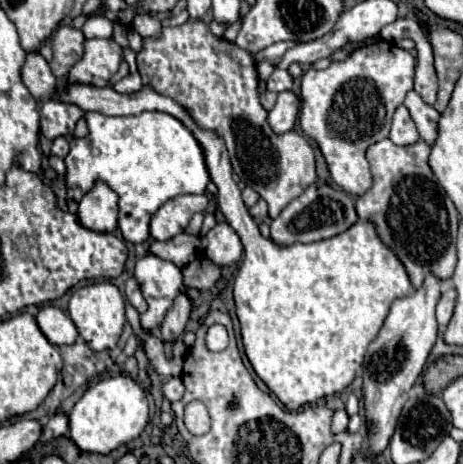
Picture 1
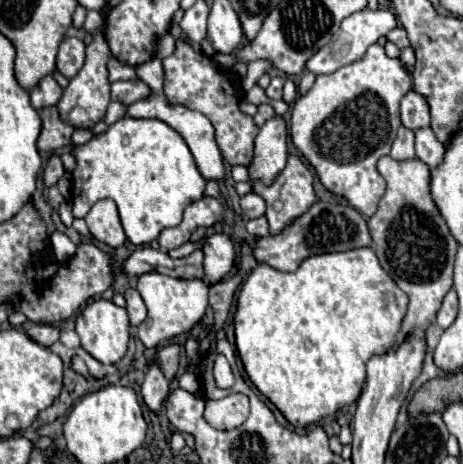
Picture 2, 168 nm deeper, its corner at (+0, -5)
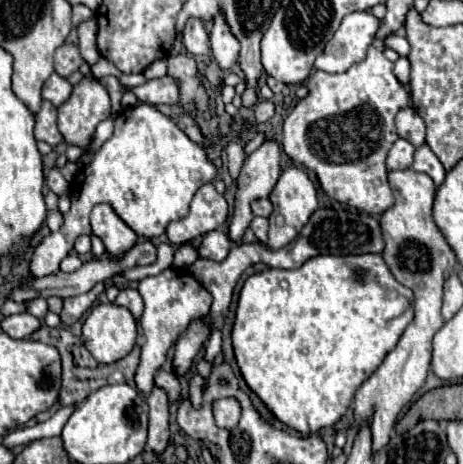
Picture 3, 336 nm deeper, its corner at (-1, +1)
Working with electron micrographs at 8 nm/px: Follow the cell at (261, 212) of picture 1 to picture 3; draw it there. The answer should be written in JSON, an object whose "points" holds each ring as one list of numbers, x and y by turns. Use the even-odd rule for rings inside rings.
{"points":[[253,218,251,230,255,232,257,240,265,244,265,242,267,242,267,232,269,232,269,220,267,220,267,218]]}

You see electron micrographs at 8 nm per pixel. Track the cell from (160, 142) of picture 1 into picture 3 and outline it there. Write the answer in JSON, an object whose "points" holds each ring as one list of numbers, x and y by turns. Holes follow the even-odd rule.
{"points":[[137,104,125,112,121,112,115,120,115,132,113,136,101,146,101,150,95,154,93,162,89,166,85,166,81,170,81,174,77,176,77,180,71,184,73,186,73,194,69,194,71,198,71,210,65,214,65,222,61,226,59,232,47,236,35,250,29,262,31,274,33,276,49,276,59,272,59,262,73,250,73,244,79,236,87,234,89,236,89,226,87,226,87,218,93,210,95,204,109,204,113,206,115,214,141,238,153,238,153,236,161,236,167,228,169,222,185,218,189,212,189,204,195,196,195,192,211,182,217,174,215,164,207,158,205,148,195,144,169,116,165,116,163,112,159,112,155,106,151,104]]}

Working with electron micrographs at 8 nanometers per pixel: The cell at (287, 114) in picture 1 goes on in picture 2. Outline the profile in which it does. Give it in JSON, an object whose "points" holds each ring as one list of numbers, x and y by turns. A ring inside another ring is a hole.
{"points":[[282,116,270,118,258,132,254,144,254,162,248,168,250,180,270,184,274,176,286,166,288,156,288,128]]}

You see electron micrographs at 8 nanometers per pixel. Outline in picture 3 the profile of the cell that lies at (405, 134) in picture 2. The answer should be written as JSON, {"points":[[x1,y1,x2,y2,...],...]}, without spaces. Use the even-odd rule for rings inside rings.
{"points":[[399,138,387,154,387,172,409,168,413,164,413,152,415,152,415,148,409,142,403,142]]}

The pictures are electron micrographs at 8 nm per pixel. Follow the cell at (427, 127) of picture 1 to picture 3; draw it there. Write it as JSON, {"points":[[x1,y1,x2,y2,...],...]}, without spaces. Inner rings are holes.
{"points":[[421,146,419,150,415,150,415,162,411,166,415,172,423,172,427,174,435,186,441,186,443,184,443,178,445,178,445,170,443,170,443,164,435,158,435,154,431,154,429,146]]}

